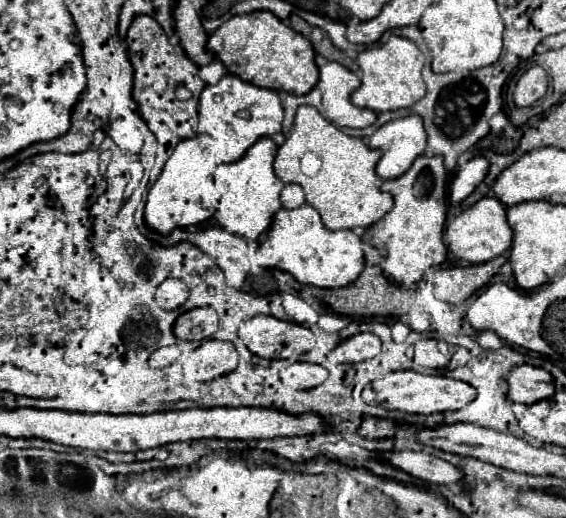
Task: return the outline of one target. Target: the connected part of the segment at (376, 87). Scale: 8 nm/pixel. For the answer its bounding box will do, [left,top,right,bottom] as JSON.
[351,35,425,111]

